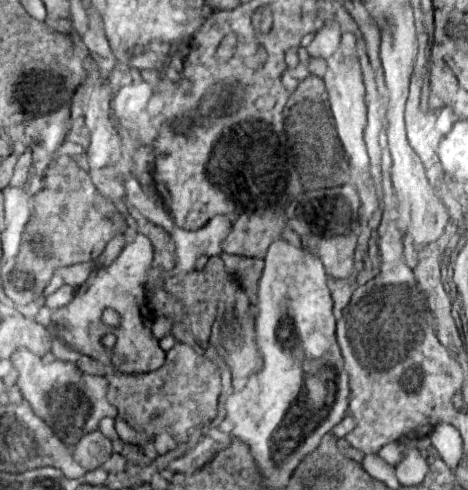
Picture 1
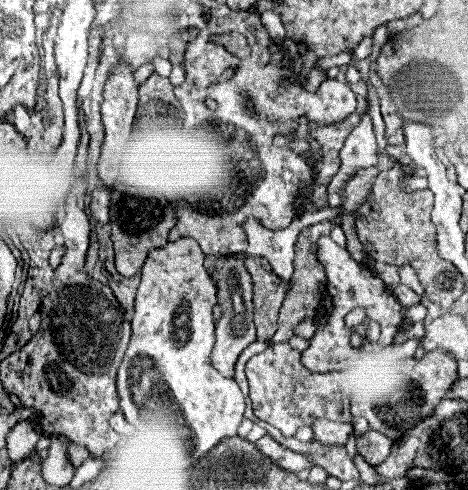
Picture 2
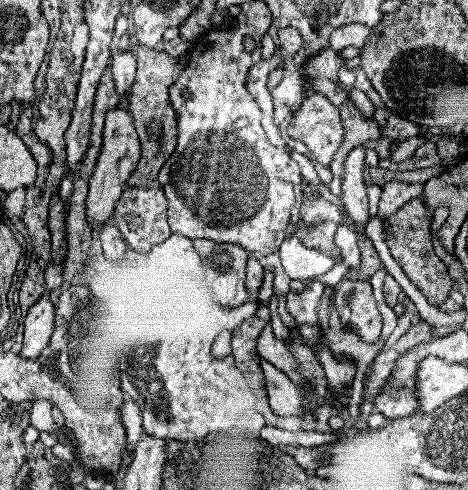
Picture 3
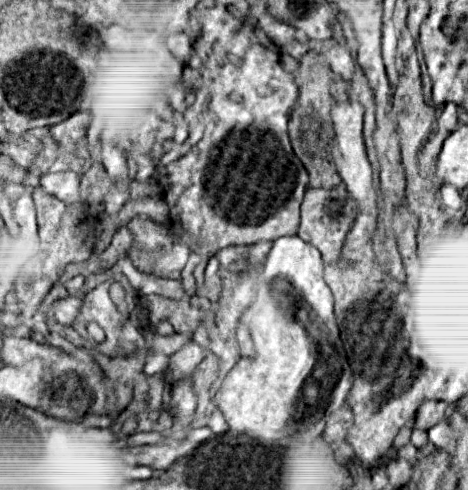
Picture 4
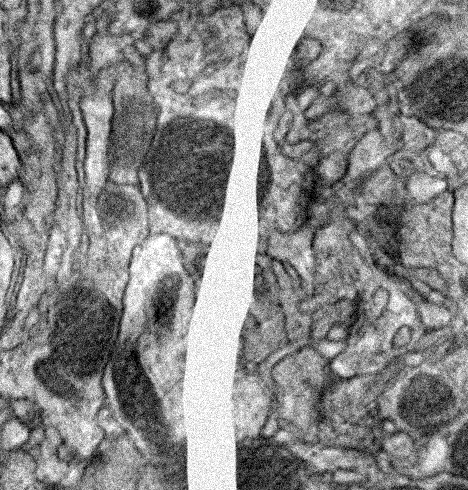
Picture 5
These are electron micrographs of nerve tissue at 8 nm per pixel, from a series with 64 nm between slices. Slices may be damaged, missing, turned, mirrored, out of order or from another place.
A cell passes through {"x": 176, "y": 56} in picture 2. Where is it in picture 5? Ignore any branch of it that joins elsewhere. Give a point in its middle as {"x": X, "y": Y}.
{"x": 159, "y": 33}

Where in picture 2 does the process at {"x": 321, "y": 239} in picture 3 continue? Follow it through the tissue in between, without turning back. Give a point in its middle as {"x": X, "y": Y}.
{"x": 310, "y": 281}

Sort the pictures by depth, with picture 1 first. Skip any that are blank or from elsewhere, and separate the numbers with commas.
1, 2, 5, 4, 3

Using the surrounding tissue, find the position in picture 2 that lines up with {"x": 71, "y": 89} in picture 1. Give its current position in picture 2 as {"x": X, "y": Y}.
{"x": 396, "y": 89}

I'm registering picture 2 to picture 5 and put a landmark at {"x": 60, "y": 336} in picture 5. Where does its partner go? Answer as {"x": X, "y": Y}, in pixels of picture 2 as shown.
{"x": 67, "y": 337}

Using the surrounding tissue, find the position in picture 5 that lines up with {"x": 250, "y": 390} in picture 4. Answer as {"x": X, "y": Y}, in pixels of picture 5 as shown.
{"x": 241, "y": 394}

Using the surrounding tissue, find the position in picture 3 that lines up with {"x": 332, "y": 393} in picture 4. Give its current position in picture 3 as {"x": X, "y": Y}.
{"x": 135, "y": 393}

